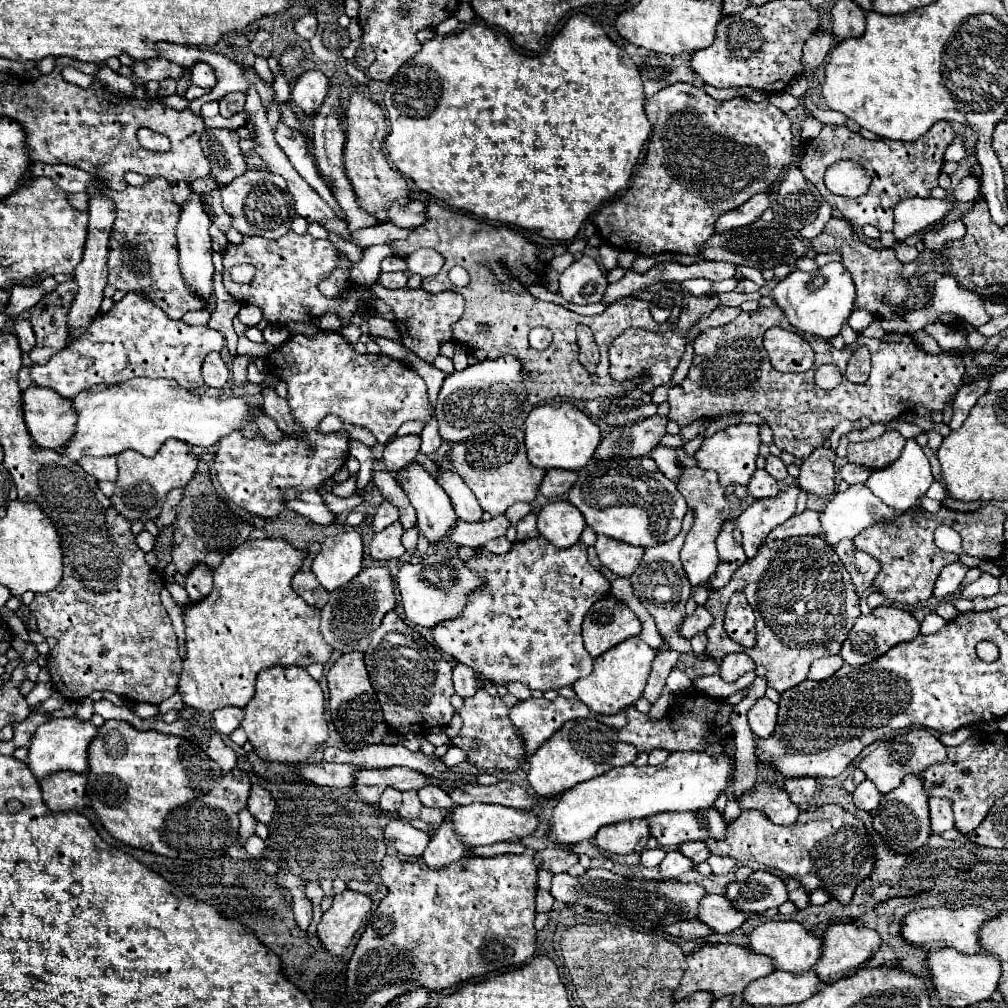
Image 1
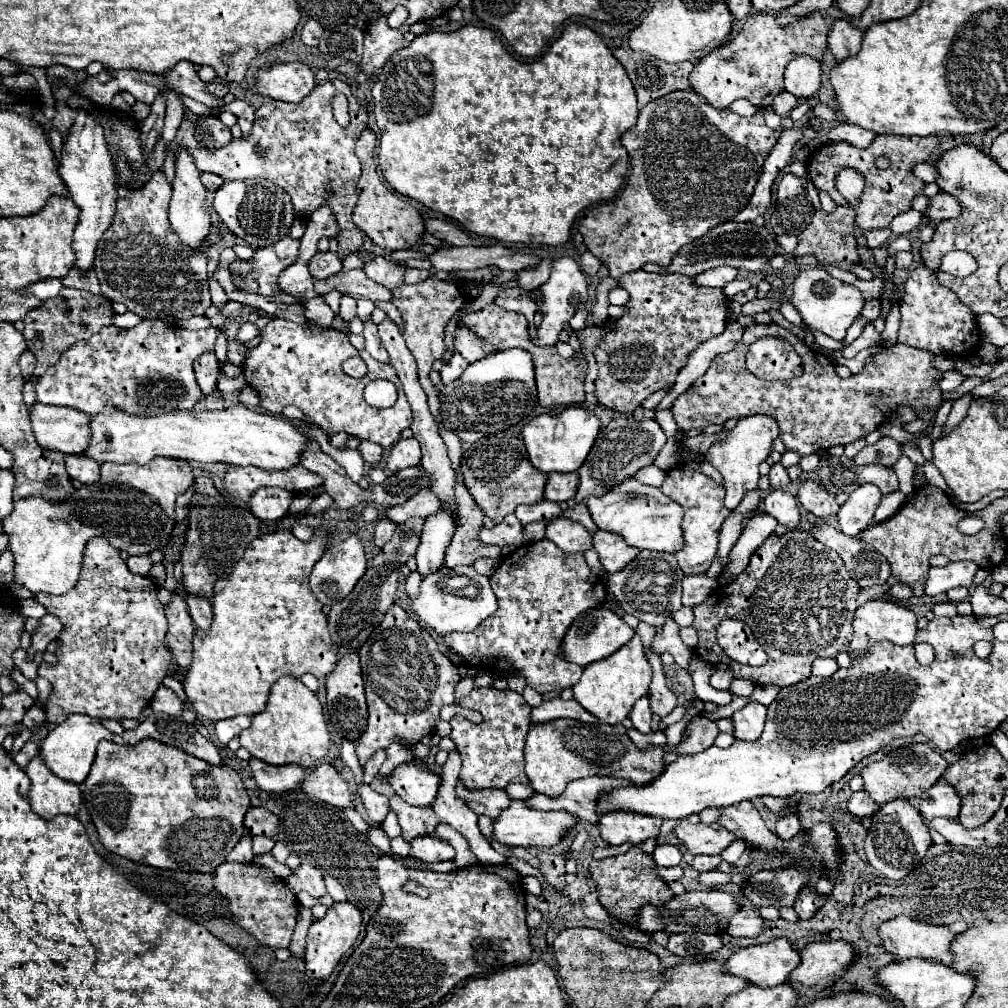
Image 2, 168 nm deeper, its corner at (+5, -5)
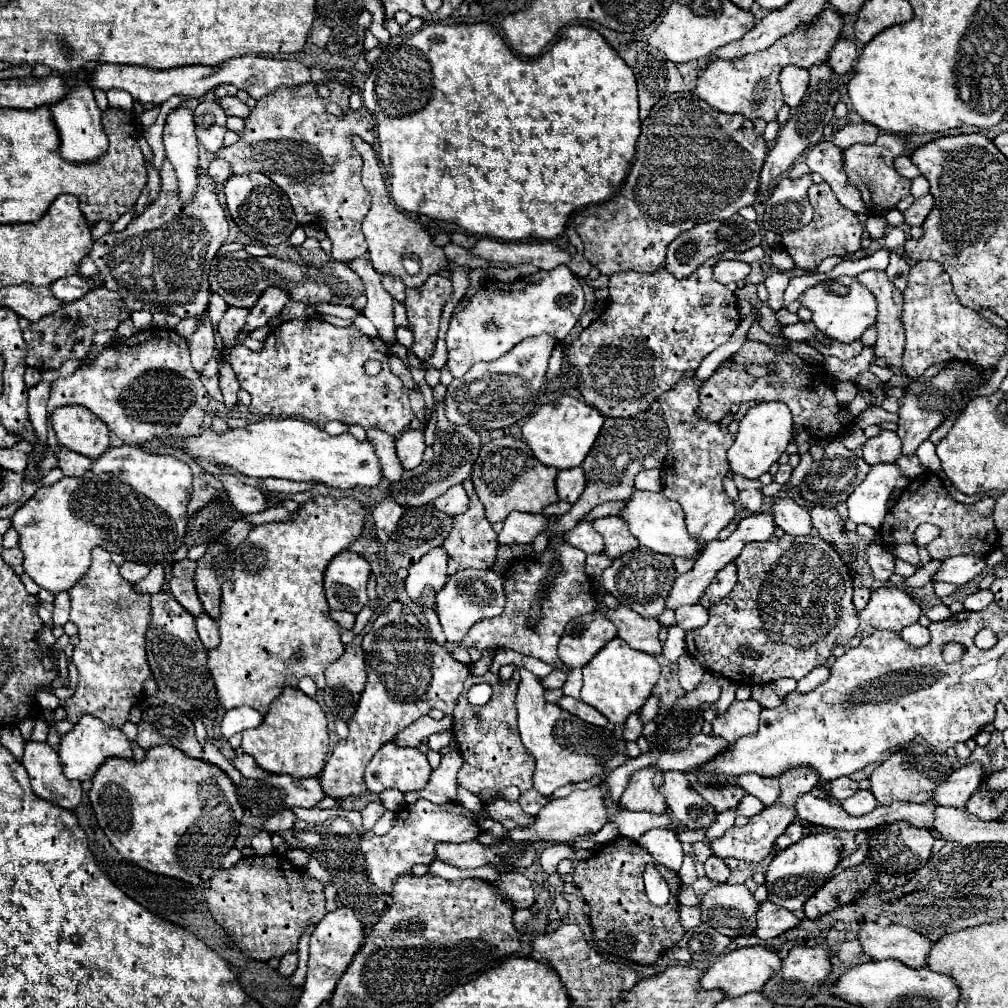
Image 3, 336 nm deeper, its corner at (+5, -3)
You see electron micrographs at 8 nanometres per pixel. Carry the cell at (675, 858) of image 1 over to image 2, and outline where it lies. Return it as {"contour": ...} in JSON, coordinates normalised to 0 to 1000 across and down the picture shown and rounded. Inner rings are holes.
{"contour":[[[653,838],[647,846],[649,854],[659,860],[671,860],[677,854],[677,844],[671,838]]]}

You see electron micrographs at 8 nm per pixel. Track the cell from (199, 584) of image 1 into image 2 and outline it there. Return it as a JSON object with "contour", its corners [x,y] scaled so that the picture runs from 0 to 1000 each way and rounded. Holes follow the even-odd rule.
{"contour":[[[187,590],[185,592],[187,598],[187,606],[190,610],[190,616],[194,618],[196,624],[206,624],[206,618],[210,616],[210,602],[208,596],[202,592],[194,592],[194,590]]]}

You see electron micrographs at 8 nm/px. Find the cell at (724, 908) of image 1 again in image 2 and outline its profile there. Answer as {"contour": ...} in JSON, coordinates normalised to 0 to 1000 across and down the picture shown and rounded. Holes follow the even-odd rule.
{"contour":[[[736,900],[734,904],[730,904],[724,910],[720,928],[724,928],[724,930],[750,930],[756,926],[756,920],[758,920],[758,912],[754,910],[754,906],[748,902]]]}

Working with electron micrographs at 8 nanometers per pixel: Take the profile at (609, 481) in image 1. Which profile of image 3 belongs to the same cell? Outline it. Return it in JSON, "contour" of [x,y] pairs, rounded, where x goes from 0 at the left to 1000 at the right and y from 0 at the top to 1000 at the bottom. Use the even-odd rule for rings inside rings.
{"contour":[[[629,487],[627,495],[621,497],[619,507],[615,507],[615,513],[623,515],[625,529],[643,545],[659,551],[669,553],[681,553],[690,555],[694,551],[694,539],[681,527],[679,509],[677,503],[671,497],[665,497],[657,489],[643,489],[643,487]]]}

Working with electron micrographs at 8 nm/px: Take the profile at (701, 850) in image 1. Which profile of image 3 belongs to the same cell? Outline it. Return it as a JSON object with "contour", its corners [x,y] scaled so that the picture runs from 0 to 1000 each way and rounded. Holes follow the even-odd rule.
{"contour":[[[704,850],[698,856],[698,864],[700,864],[700,870],[702,872],[712,874],[712,876],[720,876],[722,870],[724,870],[724,862],[720,860],[718,852],[714,852],[714,850]]]}

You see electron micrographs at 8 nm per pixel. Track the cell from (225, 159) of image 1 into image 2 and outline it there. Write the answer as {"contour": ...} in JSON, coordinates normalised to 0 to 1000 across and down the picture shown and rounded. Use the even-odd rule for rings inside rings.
{"contour":[[[206,114],[204,120],[196,122],[194,138],[202,148],[218,148],[230,140],[230,132],[216,116]]]}

